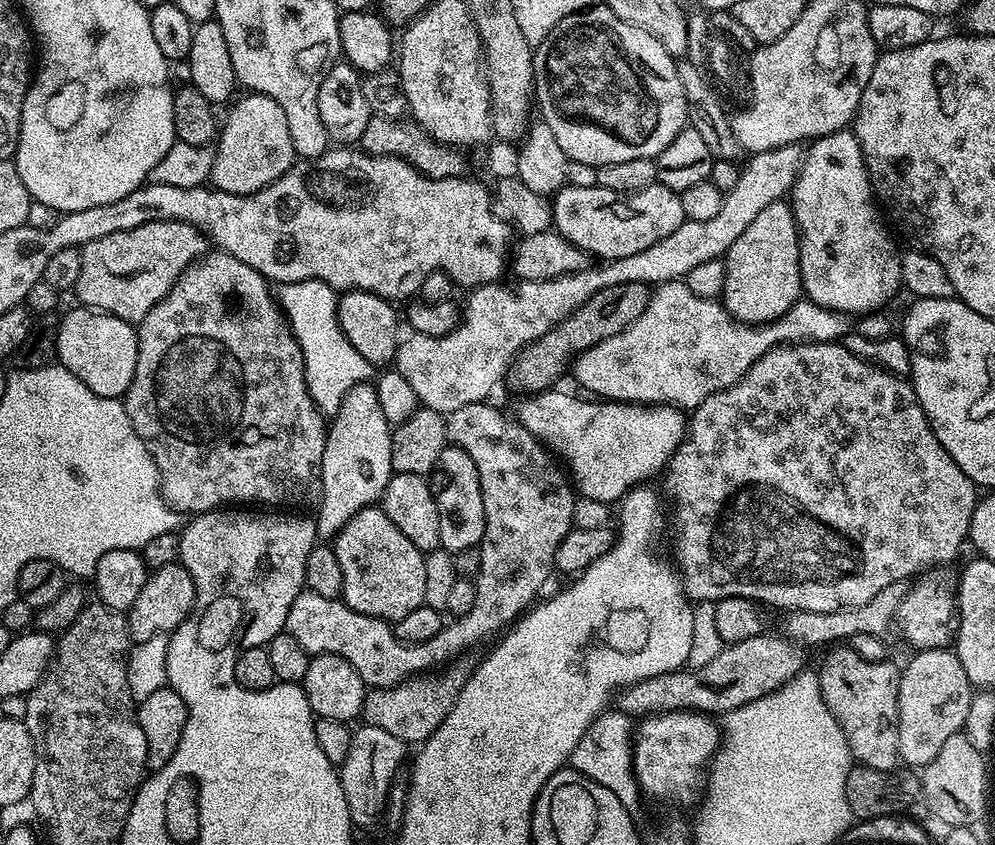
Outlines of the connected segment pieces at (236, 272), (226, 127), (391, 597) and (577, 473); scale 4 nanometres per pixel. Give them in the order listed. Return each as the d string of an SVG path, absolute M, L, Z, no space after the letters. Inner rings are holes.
M212 250L200 257L199 260L193 262L187 270L176 279L176 284L169 290L163 298L154 306L154 310L150 310L150 314L146 314L146 318L140 321L136 328L136 337L138 338L138 366L134 366L134 378L130 382L128 391L124 393L122 399L124 409L130 418L130 426L134 426L134 430L138 434L138 438L142 438L142 442L146 446L146 450L150 450L150 454L156 463L156 469L160 471L160 494L164 501L181 514L199 514L202 512L214 512L223 509L225 506L267 506L272 510L304 510L296 508L304 508L307 504L315 505L321 498L323 490L322 478L322 456L323 448L326 446L328 433L326 431L326 417L316 404L312 401L310 390L306 386L306 378L304 377L304 359L302 358L302 350L298 346L298 342L294 338L291 328L288 327L288 321L284 319L284 313L280 311L277 297L270 289L269 281L258 270L254 270L254 266L246 266L246 262L242 262L238 258L234 258L229 252L223 250Z
M244 94L238 100L231 105L233 108L228 121L225 124L223 121L222 135L214 148L210 180L219 191L249 196L282 178L282 174L292 168L298 157L294 142L290 142L290 126L286 126L286 114L282 114L282 106L278 106L274 98Z
M366 507L354 514L335 535L334 547L338 566L342 566L342 586L344 587L342 599L354 611L379 620L395 622L406 618L406 614L410 614L410 610L425 607L425 553L420 552L418 546L414 546L414 542L410 542L410 538L406 538L406 534L402 534L402 530L398 530L398 526L394 526L394 522L390 522L390 518L386 518L383 507Z
M541 390L525 395L521 399L524 401L514 411L514 416L523 428L539 438L541 444L551 449L563 461L575 491L585 500L597 500L609 506L623 500L628 489L651 481L648 479L655 472L665 471L668 461L676 453L676 447L686 435L685 413L673 405L601 402L596 398L579 400L568 392L556 391Z

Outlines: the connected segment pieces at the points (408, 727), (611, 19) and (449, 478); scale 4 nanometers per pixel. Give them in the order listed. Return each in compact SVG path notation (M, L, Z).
M445 667L442 674L413 676L392 688L371 689L364 697L363 723L378 726L378 730L386 730L386 734L394 734L394 738L404 741L405 745L423 744L432 737L434 730L438 730L438 726L442 726L446 714L450 714L458 694L468 681L469 669L456 667Z
M595 6L574 12L554 26L552 32L535 49L532 58L534 100L538 108L540 104L539 119L546 126L550 126L550 134L554 134L558 146L562 146L569 161L599 166L626 162L629 158L654 158L662 150L666 150L666 146L670 146L670 142L674 142L676 135L688 124L688 103L682 94L682 82L678 78L676 66L677 61L670 54L666 54L666 50L663 48L662 42L658 42L658 38L646 34L646 30L638 30L638 26L630 26L630 22L622 22L618 18L618 14L614 14L614 10L610 10L606 6Z
M445 446L438 454L430 473L434 502L440 511L440 547L453 554L475 548L484 537L484 507L482 506L482 482L478 478L478 466L466 450Z

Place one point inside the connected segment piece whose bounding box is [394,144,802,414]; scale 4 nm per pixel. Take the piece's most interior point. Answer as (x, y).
(464, 366)

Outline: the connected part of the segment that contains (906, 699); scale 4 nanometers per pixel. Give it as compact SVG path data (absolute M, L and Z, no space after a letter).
M925 648L915 653L916 657L909 662L908 665L903 665L900 673L900 685L898 686L898 750L900 751L901 761L906 765L909 764L909 769L923 770L930 762L934 762L934 757L938 755L938 750L942 750L942 745L949 740L956 732L963 729L966 722L966 716L969 713L974 687L970 678L967 677L966 671L962 668L962 662L956 656L955 651L948 648Z

